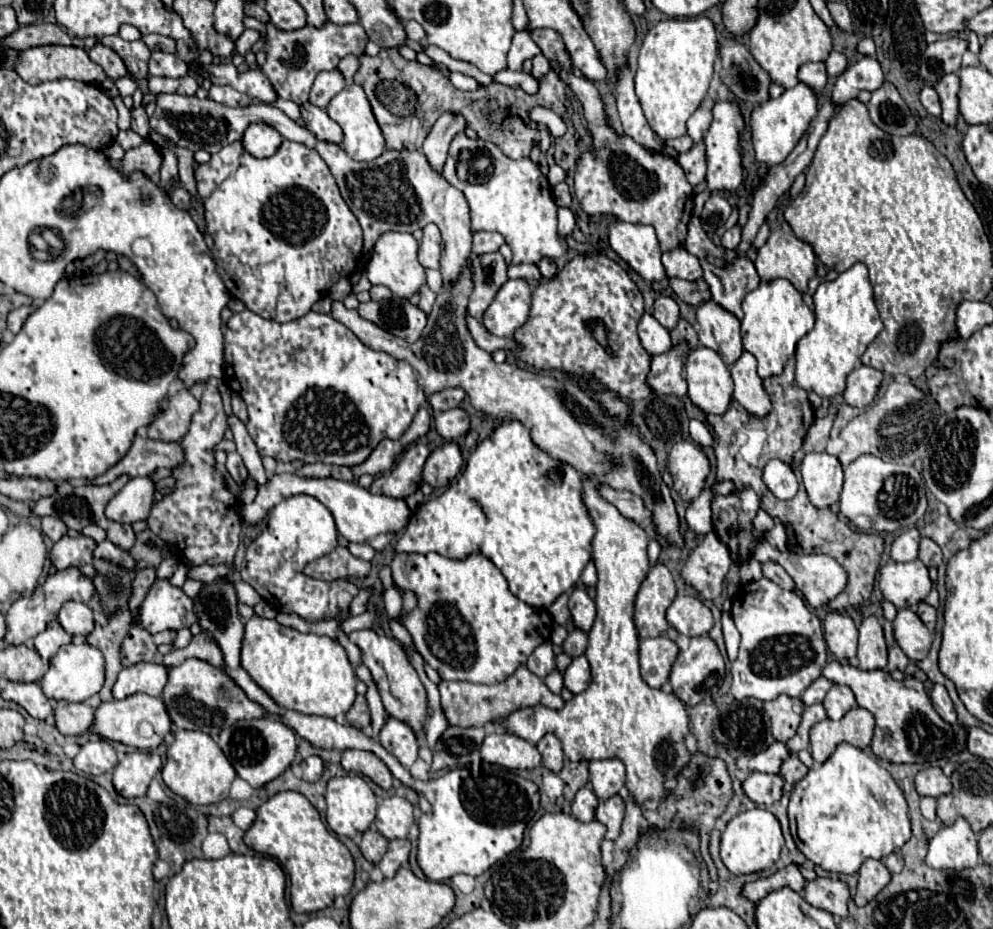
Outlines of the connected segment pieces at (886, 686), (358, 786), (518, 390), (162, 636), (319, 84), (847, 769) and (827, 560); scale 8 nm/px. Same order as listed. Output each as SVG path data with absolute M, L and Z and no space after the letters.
M839 661L827 663L823 675L829 677L833 683L849 685L857 697L857 705L875 715L877 727L871 749L879 759L891 763L935 763L943 759L943 751L945 759L961 753L959 743L955 741L953 727L937 715L919 679L907 677L903 681L893 681L887 671L861 671Z
M343 775L327 783L327 825L343 837L355 837L371 827L375 821L377 801L371 787L359 777Z
M469 259L461 275L455 281L445 283L439 291L433 311L429 313L427 327L415 343L407 343L401 337L385 333L385 329L361 319L357 311L345 309L343 303L335 301L331 315L349 327L363 345L407 361L419 373L427 397L449 387L461 387L475 409L499 419L519 419L525 427L531 429L531 439L551 457L573 465L583 475L597 477L601 483L607 483L613 489L629 489L643 497L645 505L653 513L657 533L675 545L683 545L675 503L671 499L669 487L659 475L653 449L639 439L635 429L617 417L605 417L601 407L575 383L555 375L533 373L515 363L495 363L491 353L477 347L467 329L465 317L471 291L473 269Z
M131 627L127 633L123 647L121 647L121 661L123 667L131 667L141 661L155 661L157 657L157 647L161 643L173 643L177 637L175 631L165 631L165 633L145 633L141 627Z
M333 69L333 71L321 71L313 83L313 89L311 89L311 101L315 105L321 105L321 107L327 107L327 103L345 87L345 77L339 69Z
M841 743L823 765L811 767L809 773L795 783L789 801L789 819L795 819L799 851L815 865L833 873L857 873L865 859L883 859L901 849L911 837L903 791L897 787L887 769L879 767L875 759L849 743Z
M763 539L763 541L757 543L757 547L753 551L753 559L761 561L761 563L765 563L765 561L779 563L793 577L793 581L797 585L797 591L801 591L803 597L807 599L807 603L813 605L813 607L827 605L847 585L845 569L841 565L837 565L837 561L833 561L833 557L829 557L829 555L797 555L793 551L777 551Z

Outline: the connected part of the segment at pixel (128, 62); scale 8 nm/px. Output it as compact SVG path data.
M111 35L111 37L103 37L101 39L103 45L111 47L125 63L129 75L133 79L147 79L147 61L149 61L149 47L137 39L137 41L123 41L119 35Z

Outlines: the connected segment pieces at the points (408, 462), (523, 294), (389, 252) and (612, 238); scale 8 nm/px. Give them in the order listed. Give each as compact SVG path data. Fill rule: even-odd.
M413 443L407 447L403 457L399 459L397 467L393 471L387 471L379 475L373 485L371 493L377 495L387 495L387 497L397 497L405 499L411 493L415 493L421 485L421 469L429 457L429 447L423 443Z
M509 279L489 305L483 317L483 325L497 337L511 337L519 329L531 309L531 287L525 279Z
M385 233L377 239L371 261L365 271L367 279L373 285L385 285L391 289L393 295L397 297L413 297L419 293L421 285L425 285L425 269L417 261L417 241L413 239L411 233Z
M613 221L607 231L611 249L645 281L661 281L665 277L659 241L651 225Z

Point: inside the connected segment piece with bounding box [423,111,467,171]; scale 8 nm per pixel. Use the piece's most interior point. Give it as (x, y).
(435, 146)

